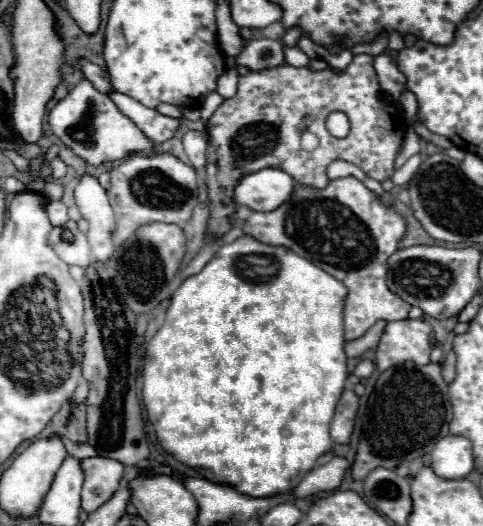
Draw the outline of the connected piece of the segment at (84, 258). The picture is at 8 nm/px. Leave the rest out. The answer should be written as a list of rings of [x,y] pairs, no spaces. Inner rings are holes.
[[[68,221],[64,227],[54,227],[50,237],[48,237],[52,249],[56,249],[58,257],[62,261],[66,261],[68,265],[80,265],[80,267],[88,267],[92,265],[92,255],[90,255],[90,247],[88,247],[88,239],[84,233],[78,231],[74,221]],[[68,229],[74,235],[74,241],[64,241],[62,239],[62,231]]]

